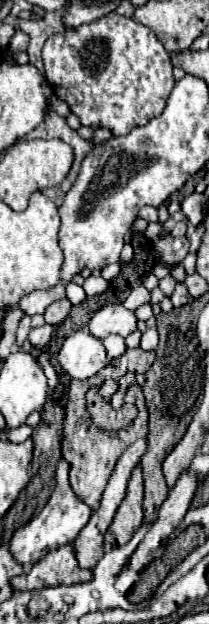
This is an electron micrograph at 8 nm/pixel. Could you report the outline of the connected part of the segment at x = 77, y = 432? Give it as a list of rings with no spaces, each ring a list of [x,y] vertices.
[[[117,358],[110,362],[88,380],[72,380],[70,386],[68,386],[68,390],[66,390],[66,420],[64,420],[62,458],[70,464],[70,486],[72,486],[74,494],[82,502],[86,502],[92,510],[96,510],[96,506],[100,502],[102,490],[104,490],[104,486],[108,482],[108,476],[114,470],[114,464],[116,464],[118,456],[132,442],[136,442],[138,438],[144,438],[146,430],[148,430],[148,414],[146,414],[146,410],[140,410],[138,418],[130,426],[122,428],[117,434],[99,429],[90,422],[90,416],[86,416],[86,400],[84,400],[86,390],[92,385],[101,385],[108,379],[116,379],[119,359]]]

